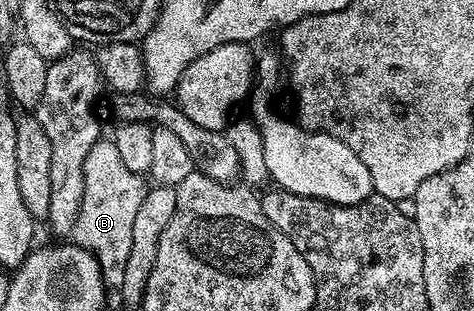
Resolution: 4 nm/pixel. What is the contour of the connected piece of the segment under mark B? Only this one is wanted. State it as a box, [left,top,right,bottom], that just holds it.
[72,137,147,289]

